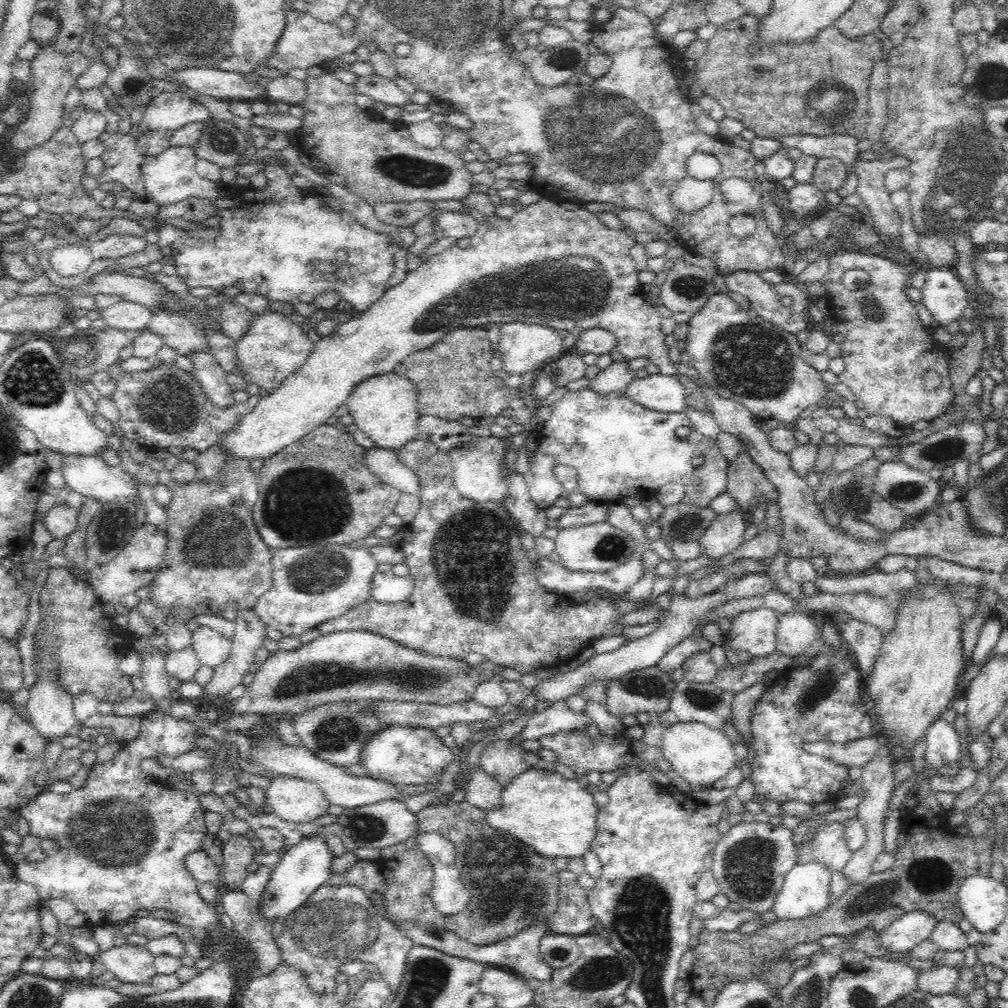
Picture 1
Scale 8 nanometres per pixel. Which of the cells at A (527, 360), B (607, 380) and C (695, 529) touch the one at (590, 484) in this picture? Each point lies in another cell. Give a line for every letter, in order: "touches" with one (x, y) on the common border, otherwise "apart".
A: apart
B: touches (603, 394)
C: touches (693, 506)

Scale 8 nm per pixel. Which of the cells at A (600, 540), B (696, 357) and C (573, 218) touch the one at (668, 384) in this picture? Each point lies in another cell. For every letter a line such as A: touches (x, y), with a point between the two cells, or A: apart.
A: apart
B: apart
C: touches (665, 375)

